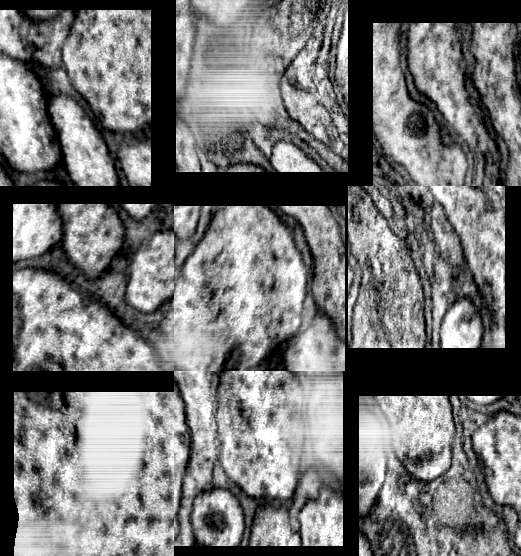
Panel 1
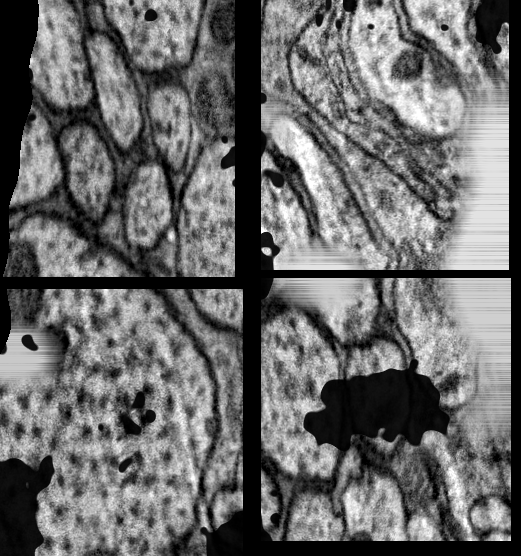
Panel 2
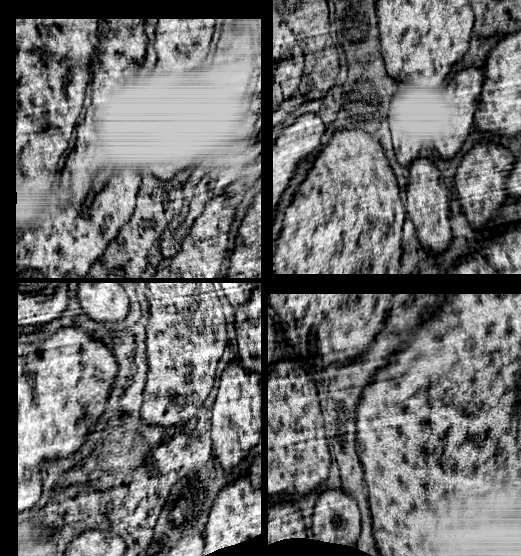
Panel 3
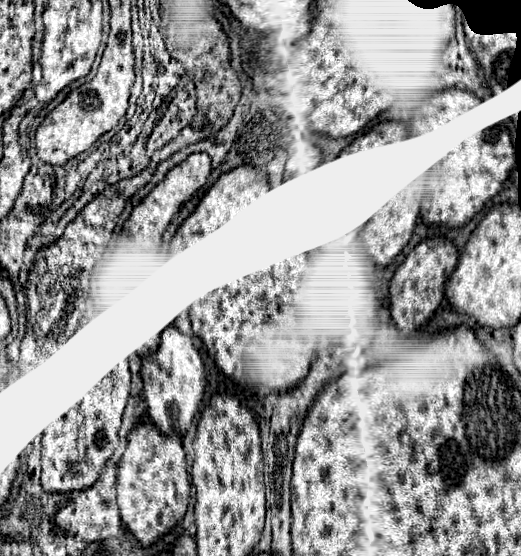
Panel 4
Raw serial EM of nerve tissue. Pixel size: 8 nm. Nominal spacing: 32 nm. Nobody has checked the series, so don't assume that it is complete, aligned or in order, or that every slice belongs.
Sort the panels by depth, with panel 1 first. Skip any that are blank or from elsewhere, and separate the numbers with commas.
1, 2, 3, 4

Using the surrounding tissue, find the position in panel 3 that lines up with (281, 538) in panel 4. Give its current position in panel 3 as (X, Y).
(351, 481)

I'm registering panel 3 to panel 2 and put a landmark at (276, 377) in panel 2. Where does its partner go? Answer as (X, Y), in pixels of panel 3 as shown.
(308, 419)

